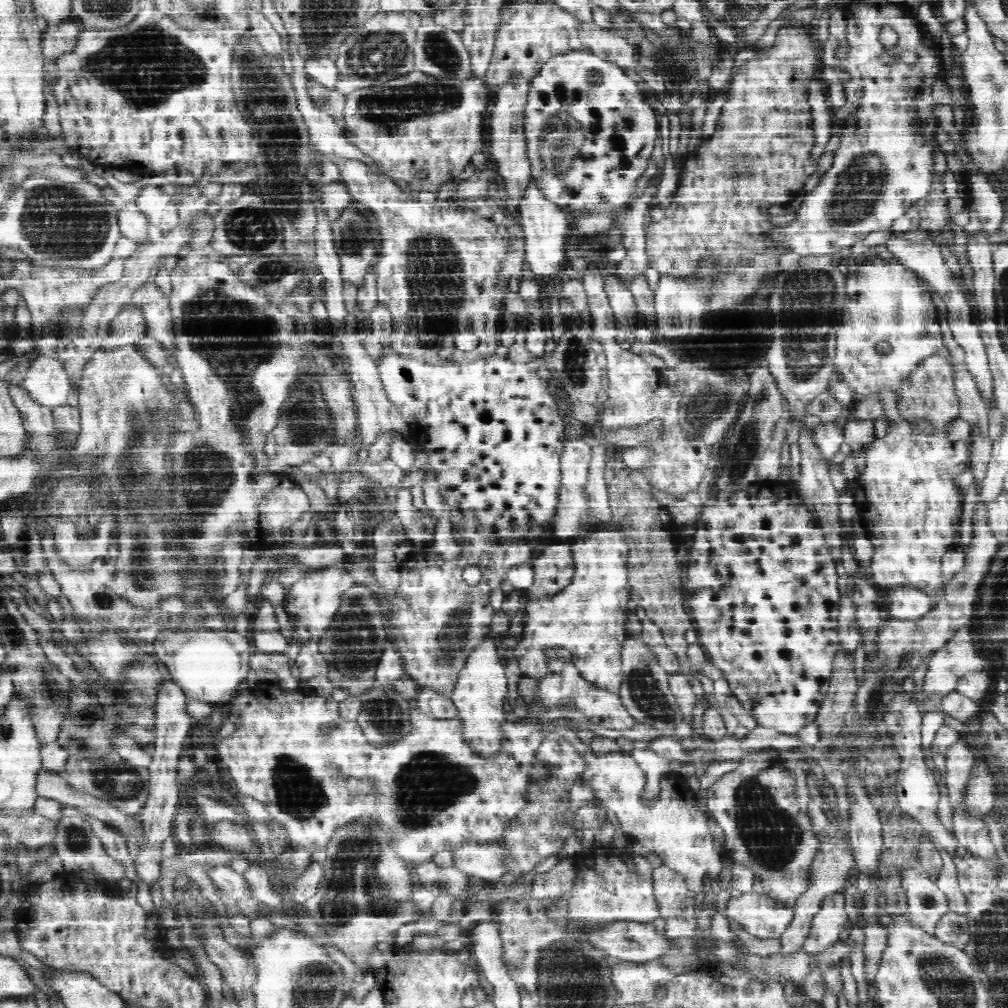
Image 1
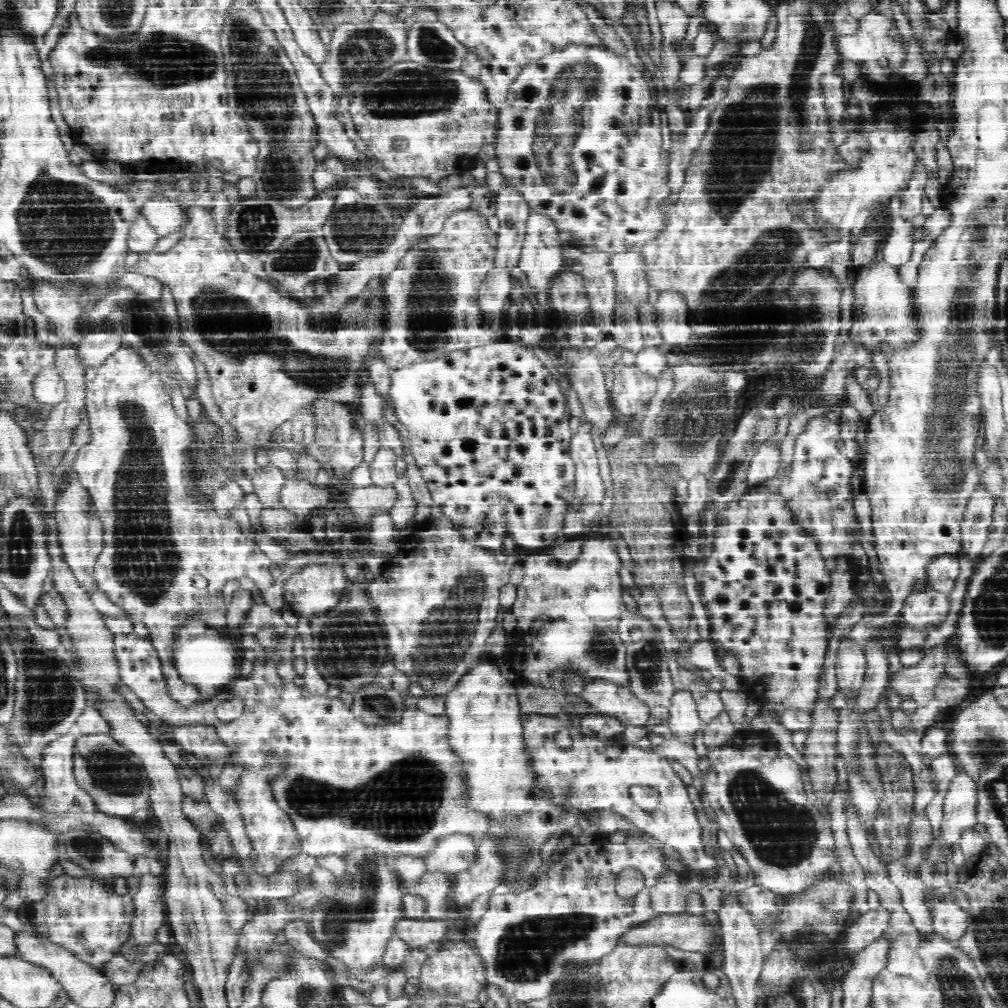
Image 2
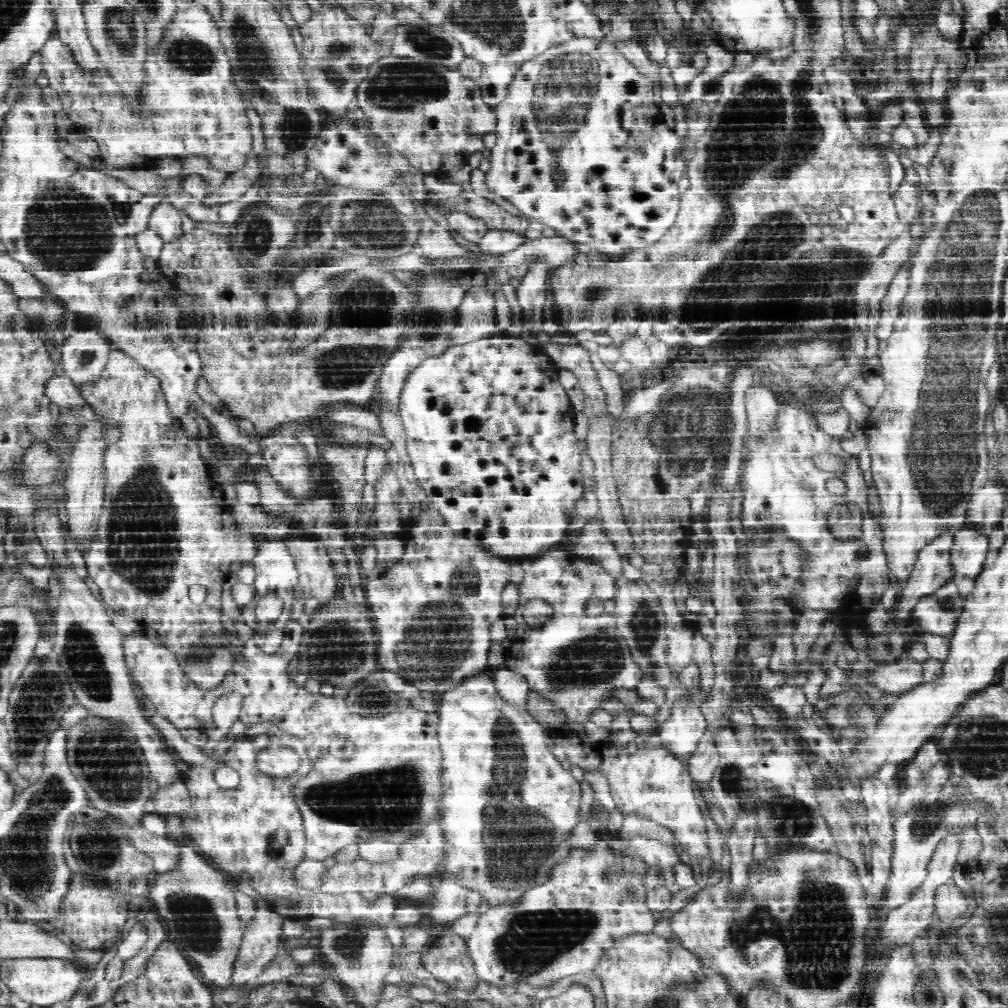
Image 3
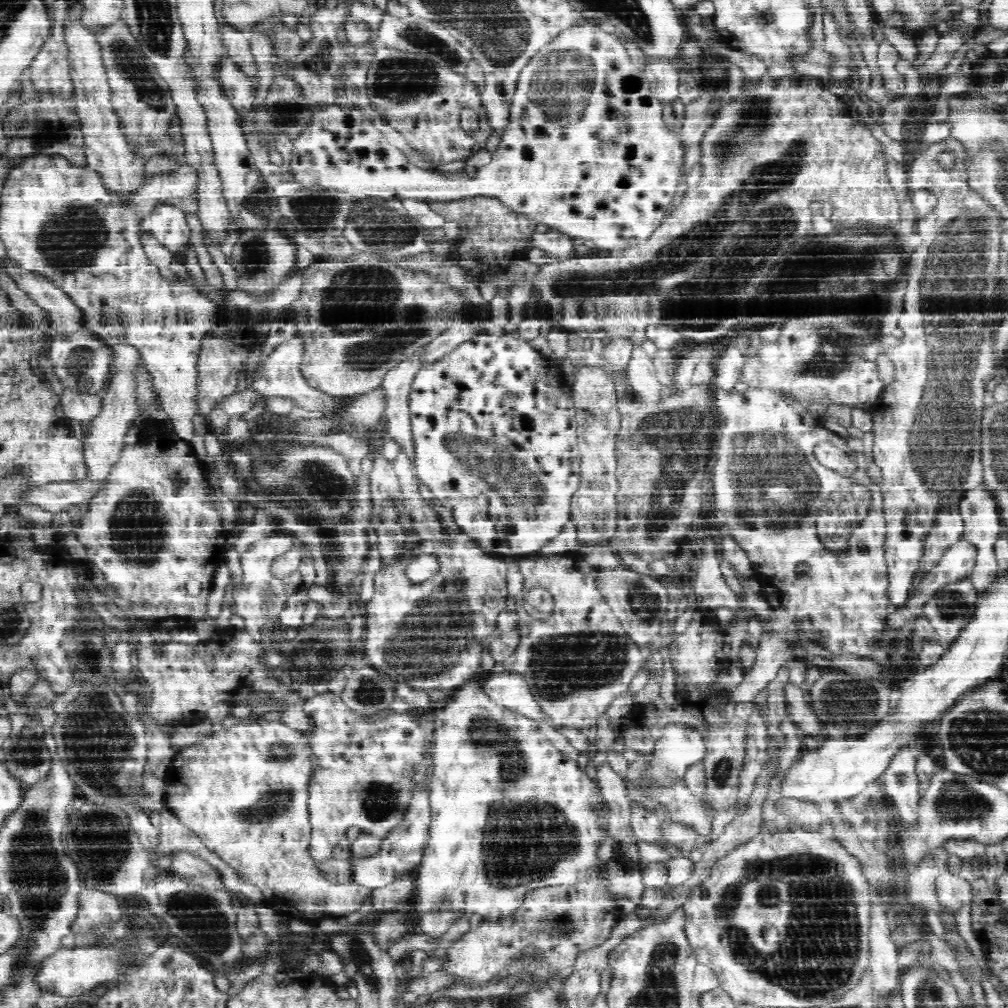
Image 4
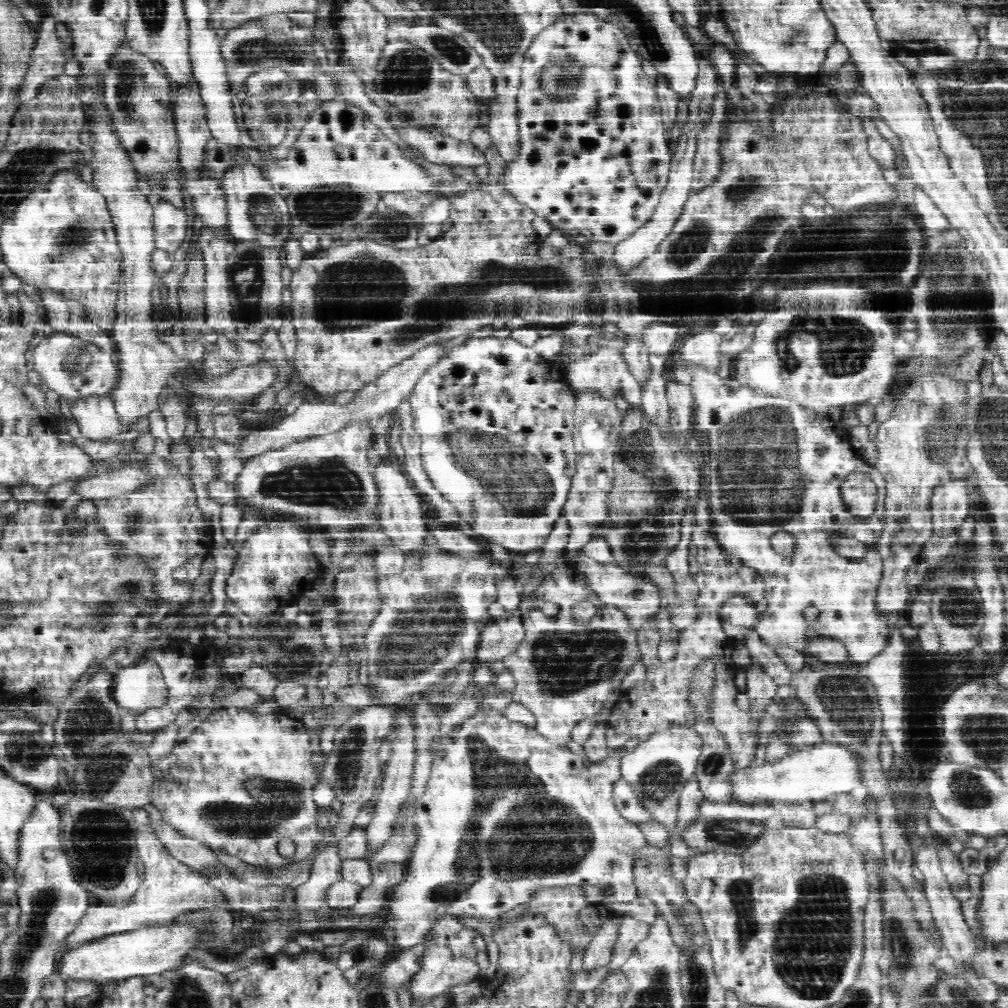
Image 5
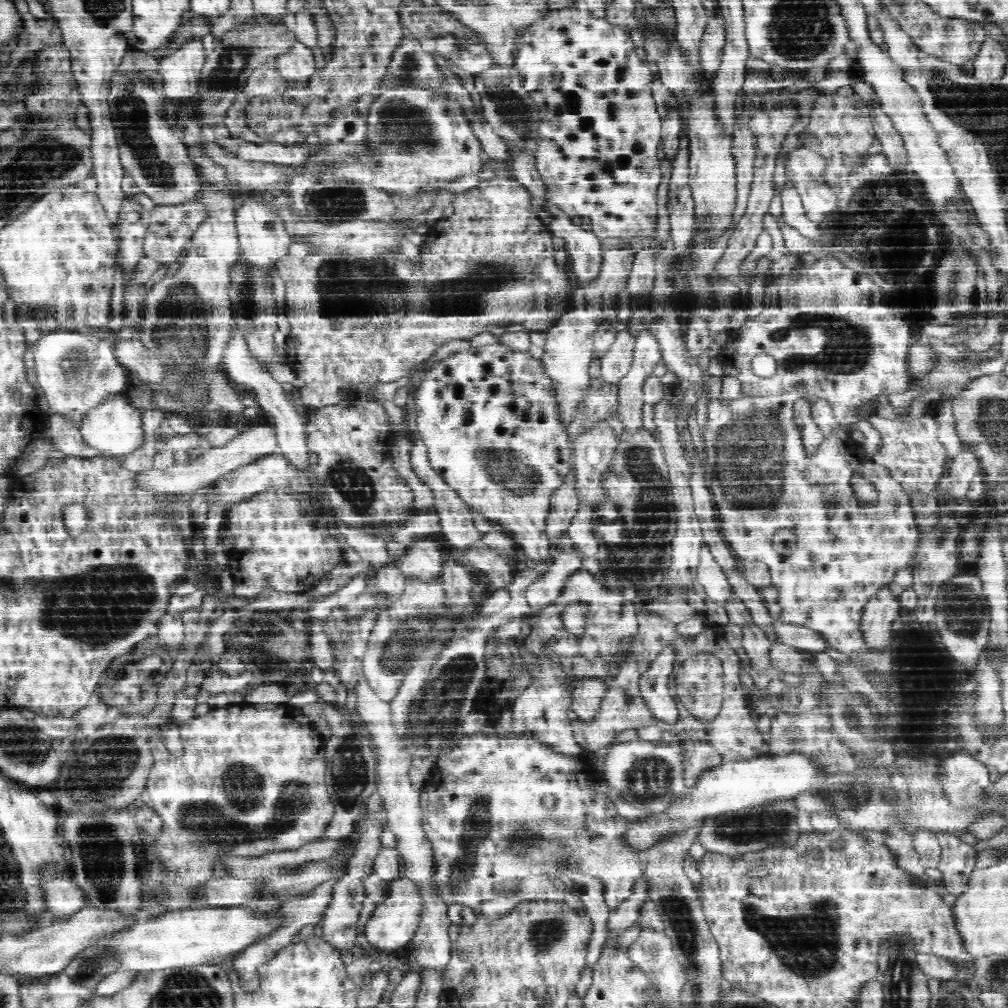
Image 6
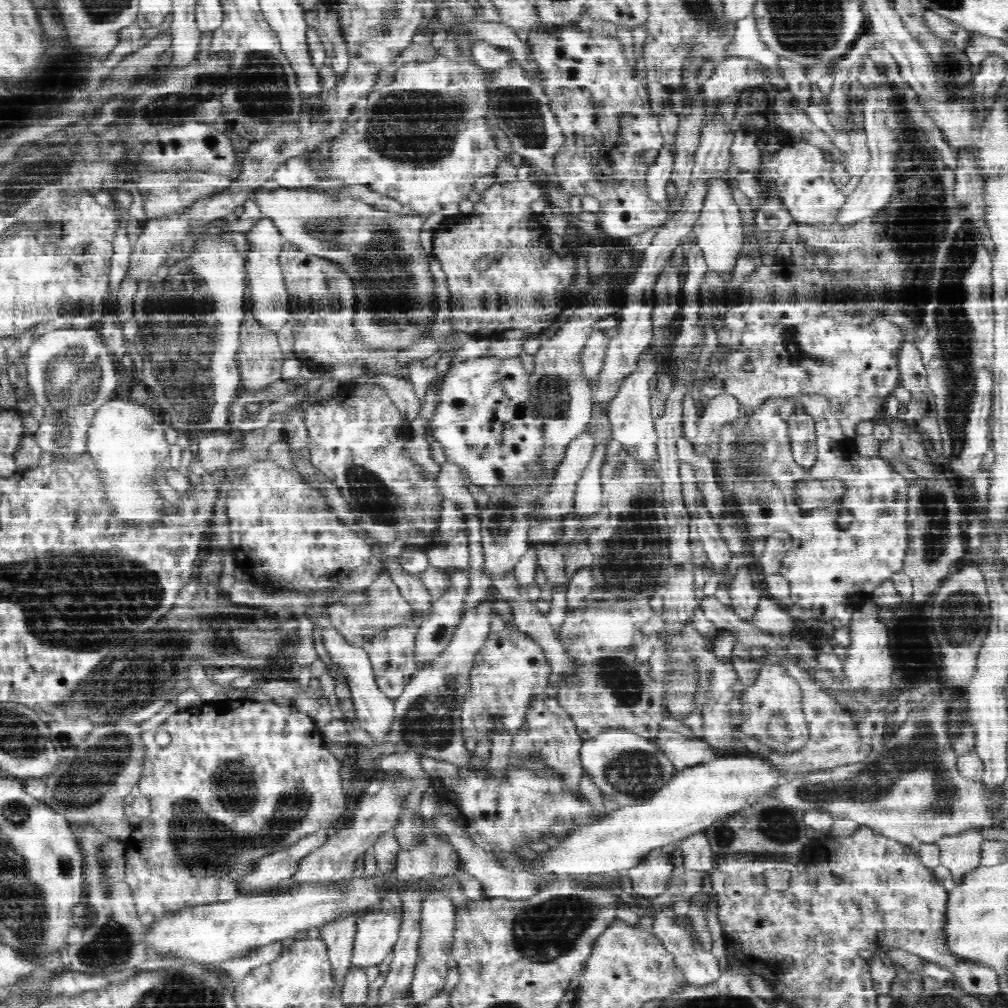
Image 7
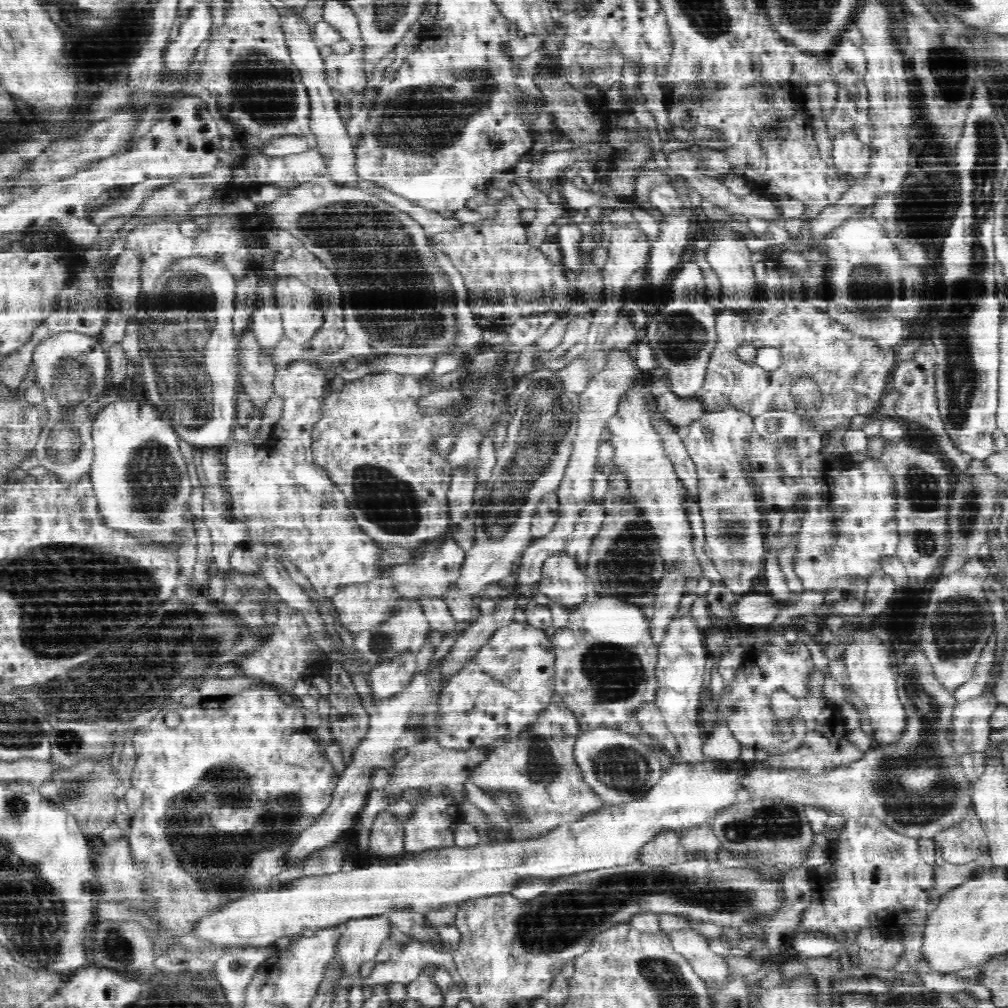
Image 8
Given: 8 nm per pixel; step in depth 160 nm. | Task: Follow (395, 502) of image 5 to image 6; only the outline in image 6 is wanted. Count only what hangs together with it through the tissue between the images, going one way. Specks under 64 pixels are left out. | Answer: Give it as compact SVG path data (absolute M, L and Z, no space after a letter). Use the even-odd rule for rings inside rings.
M420 540L410 546L408 554L400 562L400 570L412 578L422 582L440 580L442 574L442 556L438 552L436 542Z

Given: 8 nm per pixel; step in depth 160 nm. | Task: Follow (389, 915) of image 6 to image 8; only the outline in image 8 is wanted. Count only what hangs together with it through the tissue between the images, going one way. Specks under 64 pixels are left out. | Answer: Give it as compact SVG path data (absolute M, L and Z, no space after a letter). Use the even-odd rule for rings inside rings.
M365 917L347 921L332 960L332 966L336 967L338 975L344 976L345 982L359 976L362 964L374 960L379 949L388 942L389 926L388 918L384 917Z

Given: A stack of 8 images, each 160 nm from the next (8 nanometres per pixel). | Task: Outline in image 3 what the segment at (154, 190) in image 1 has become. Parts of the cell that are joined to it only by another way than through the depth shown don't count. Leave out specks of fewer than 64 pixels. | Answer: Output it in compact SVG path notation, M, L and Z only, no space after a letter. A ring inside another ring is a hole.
M164 202L154 208L149 218L149 228L156 231L165 243L180 240L182 231L182 212L172 203Z

